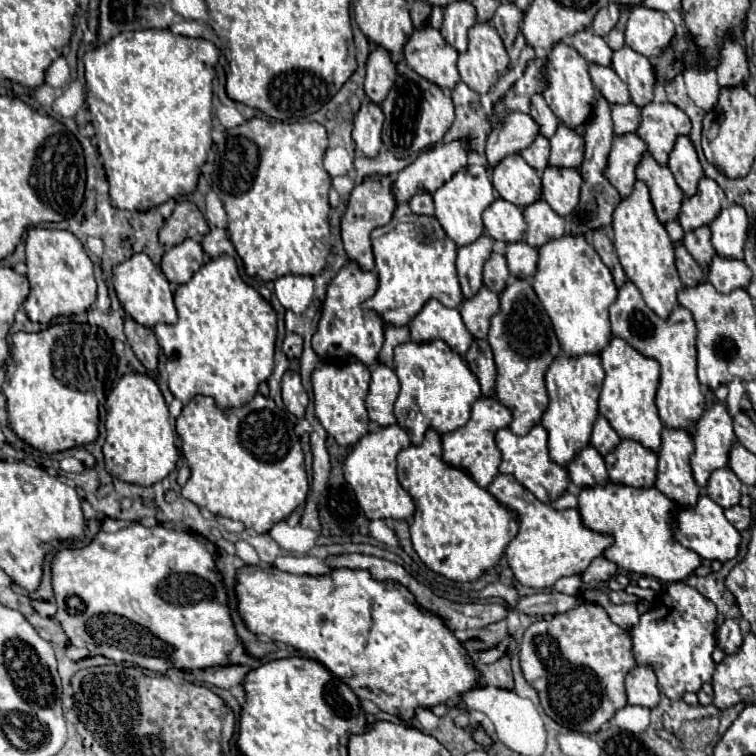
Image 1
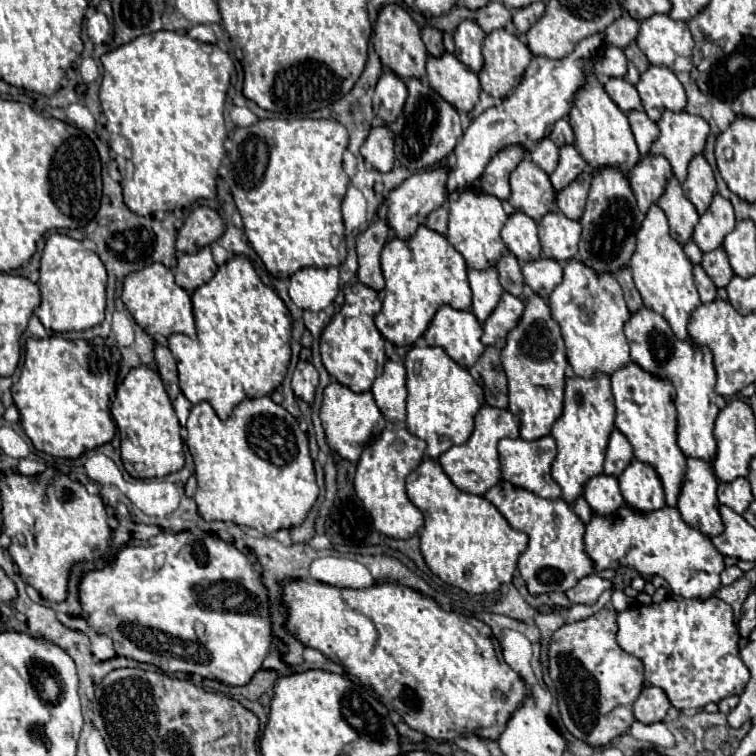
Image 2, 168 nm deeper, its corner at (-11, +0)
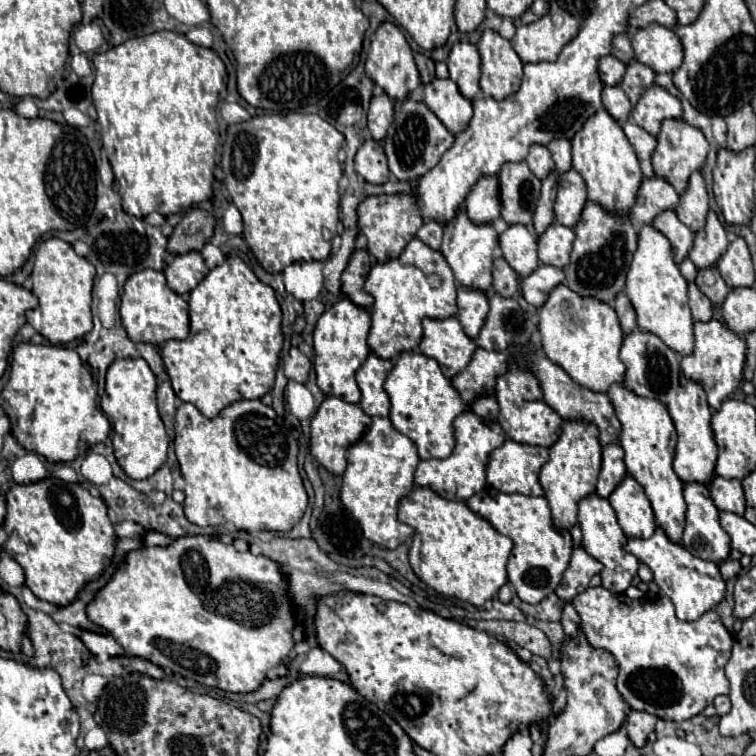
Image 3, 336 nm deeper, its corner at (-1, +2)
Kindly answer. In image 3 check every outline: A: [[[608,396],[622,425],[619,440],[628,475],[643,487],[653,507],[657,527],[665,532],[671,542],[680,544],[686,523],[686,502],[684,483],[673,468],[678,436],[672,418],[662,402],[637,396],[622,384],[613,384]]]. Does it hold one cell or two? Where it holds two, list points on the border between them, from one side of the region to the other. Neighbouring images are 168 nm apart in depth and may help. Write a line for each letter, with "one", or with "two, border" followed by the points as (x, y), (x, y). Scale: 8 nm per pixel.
A: one

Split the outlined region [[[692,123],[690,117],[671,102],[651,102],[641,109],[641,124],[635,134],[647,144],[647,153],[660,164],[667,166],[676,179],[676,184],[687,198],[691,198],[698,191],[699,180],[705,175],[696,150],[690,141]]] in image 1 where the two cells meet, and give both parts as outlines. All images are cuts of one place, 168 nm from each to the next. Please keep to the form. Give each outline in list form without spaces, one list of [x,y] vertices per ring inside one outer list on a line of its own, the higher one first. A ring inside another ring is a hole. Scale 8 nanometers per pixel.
[[[651,102],[641,109],[641,124],[635,134],[646,142],[647,153],[660,166],[667,166],[676,139],[689,137],[691,128],[690,117],[671,102]]]
[[[679,136],[674,149],[669,154],[668,168],[676,179],[676,184],[687,198],[698,191],[699,180],[705,175],[696,150],[689,137]]]

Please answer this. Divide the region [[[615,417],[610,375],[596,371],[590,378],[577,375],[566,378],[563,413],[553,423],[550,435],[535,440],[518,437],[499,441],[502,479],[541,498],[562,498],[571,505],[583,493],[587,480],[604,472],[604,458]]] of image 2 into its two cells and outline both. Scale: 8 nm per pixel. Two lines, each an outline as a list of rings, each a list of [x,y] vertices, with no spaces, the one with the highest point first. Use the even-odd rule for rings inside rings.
[[[596,371],[590,378],[573,376],[565,379],[563,413],[551,428],[550,435],[556,442],[557,453],[551,466],[551,476],[562,491],[562,499],[572,504],[583,493],[584,484],[591,476],[604,472],[604,458],[610,434],[614,429],[616,408],[610,375]]]
[[[547,435],[535,440],[518,438],[502,438],[498,444],[499,457],[501,459],[502,479],[511,482],[518,488],[524,488],[546,499],[562,498],[562,491],[551,476],[551,466],[557,453],[556,442],[553,436]]]

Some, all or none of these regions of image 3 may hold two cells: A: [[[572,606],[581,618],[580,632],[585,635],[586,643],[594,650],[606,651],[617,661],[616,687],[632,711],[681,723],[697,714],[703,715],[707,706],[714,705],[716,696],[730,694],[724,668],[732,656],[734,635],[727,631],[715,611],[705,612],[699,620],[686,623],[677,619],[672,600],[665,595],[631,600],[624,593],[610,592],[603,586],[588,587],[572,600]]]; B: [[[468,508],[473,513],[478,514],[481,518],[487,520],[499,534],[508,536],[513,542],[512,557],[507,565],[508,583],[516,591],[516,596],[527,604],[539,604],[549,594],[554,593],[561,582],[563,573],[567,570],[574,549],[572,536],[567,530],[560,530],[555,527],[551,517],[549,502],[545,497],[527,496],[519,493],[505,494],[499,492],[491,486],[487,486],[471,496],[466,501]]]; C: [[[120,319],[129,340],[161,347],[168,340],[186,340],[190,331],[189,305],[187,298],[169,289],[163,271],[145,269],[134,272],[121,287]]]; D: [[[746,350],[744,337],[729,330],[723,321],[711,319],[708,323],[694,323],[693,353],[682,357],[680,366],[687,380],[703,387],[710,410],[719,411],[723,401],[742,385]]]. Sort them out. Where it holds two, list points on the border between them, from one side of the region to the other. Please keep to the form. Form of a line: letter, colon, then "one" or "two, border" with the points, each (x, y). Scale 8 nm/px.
A: one
B: one
C: one
D: one

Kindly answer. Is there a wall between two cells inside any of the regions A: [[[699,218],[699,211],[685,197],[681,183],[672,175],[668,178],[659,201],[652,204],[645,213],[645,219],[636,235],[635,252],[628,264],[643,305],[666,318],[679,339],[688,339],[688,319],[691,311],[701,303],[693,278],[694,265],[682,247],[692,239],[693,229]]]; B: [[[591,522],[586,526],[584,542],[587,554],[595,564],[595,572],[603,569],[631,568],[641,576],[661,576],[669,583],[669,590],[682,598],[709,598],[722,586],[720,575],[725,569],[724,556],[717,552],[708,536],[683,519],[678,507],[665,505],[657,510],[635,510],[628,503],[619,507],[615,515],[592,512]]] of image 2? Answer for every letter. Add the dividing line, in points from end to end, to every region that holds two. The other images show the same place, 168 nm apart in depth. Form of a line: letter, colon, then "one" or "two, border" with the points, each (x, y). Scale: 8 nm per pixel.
A: two, border (656, 202), (666, 218), (669, 233), (681, 245)
B: one

